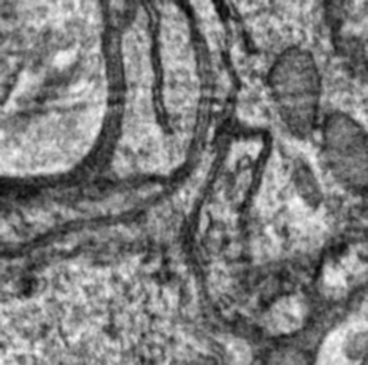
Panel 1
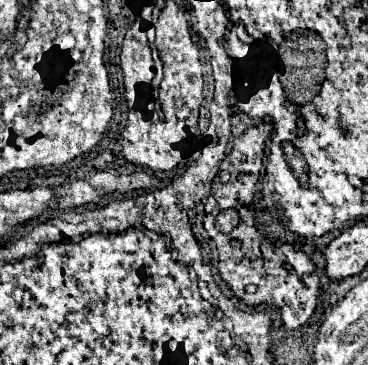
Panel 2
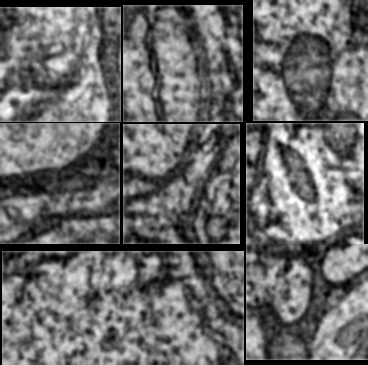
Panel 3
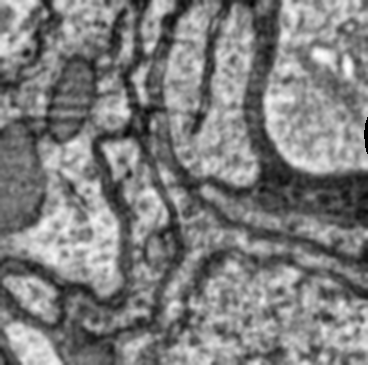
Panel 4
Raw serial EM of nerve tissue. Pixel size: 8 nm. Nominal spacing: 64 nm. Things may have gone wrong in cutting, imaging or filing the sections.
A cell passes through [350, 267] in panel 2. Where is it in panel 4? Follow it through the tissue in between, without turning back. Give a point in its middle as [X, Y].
[41, 300]

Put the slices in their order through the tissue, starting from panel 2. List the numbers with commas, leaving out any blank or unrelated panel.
2, 3, 1, 4

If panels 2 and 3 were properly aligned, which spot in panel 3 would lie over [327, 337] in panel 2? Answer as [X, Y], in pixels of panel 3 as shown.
[328, 331]

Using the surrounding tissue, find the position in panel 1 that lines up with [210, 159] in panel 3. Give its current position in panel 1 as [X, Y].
[214, 158]

